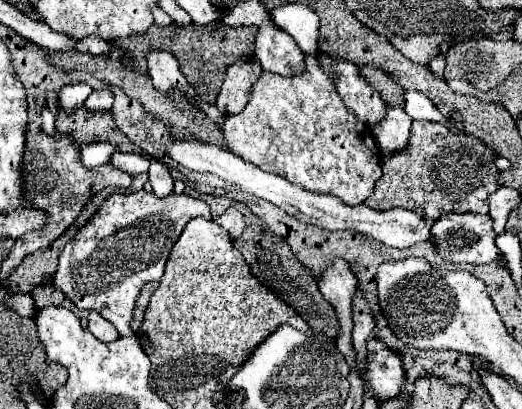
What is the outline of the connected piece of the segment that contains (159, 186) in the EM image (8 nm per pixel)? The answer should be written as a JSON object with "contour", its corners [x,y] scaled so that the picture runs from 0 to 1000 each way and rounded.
{"contour":[[[293,394],[285,408],[285,447],[301,482],[320,482],[331,472],[331,433],[312,399]]]}

